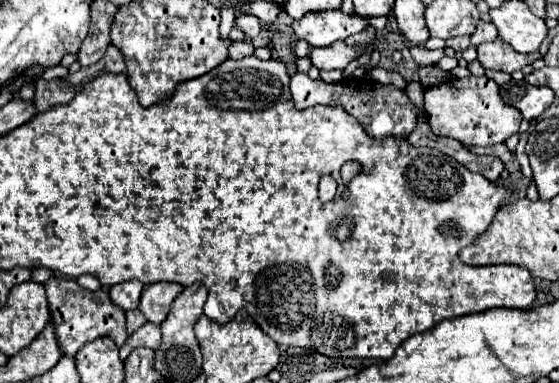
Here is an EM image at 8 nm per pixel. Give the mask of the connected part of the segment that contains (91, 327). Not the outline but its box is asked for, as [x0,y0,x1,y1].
[46,277,128,355]

